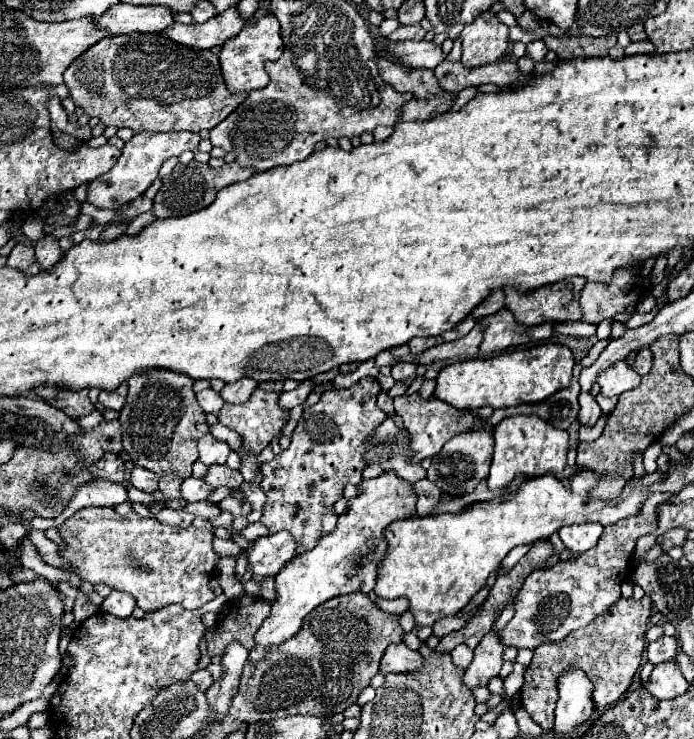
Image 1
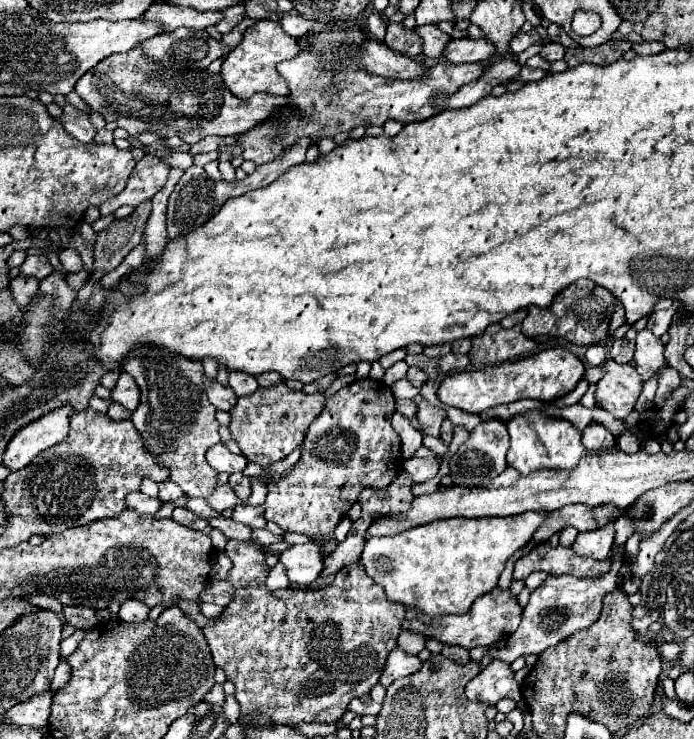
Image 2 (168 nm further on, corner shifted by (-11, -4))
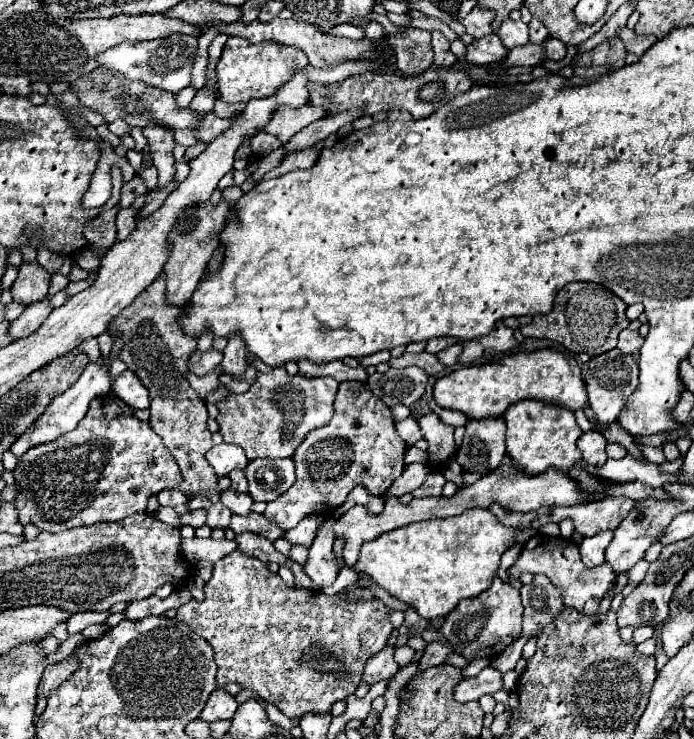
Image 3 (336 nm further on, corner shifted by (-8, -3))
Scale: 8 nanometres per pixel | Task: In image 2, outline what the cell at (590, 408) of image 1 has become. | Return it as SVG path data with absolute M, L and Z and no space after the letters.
M591 424L583 430L583 446L587 450L609 450L615 446L615 436L599 424Z

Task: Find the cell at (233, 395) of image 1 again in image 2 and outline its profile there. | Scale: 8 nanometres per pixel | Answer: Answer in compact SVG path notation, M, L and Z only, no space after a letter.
M233 370L229 374L229 386L235 390L237 396L247 396L247 394L253 394L259 384L257 384L255 376L241 372L241 370Z

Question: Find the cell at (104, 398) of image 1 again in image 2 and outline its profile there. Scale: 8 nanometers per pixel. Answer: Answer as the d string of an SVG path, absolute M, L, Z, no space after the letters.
M121 372L117 386L111 390L111 398L113 398L113 402L123 404L131 412L139 406L139 386L127 372Z

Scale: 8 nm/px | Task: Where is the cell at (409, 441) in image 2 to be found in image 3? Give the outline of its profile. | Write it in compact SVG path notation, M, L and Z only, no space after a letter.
M410 415L408 419L396 423L396 431L398 431L398 435L406 441L408 447L412 447L418 439L422 439L422 433L420 433L420 427L418 427L418 421L416 421L412 415Z

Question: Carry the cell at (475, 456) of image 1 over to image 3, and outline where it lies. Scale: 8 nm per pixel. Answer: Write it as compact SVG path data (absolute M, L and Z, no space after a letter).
M502 417L468 421L464 441L456 451L456 461L466 473L492 473L504 457L504 435L506 425Z

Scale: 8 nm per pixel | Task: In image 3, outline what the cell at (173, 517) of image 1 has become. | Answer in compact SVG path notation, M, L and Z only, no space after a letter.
M204 509L182 513L182 515L180 515L180 523L182 523L182 525L190 525L190 527L198 529L198 527L206 525L206 513L204 513Z

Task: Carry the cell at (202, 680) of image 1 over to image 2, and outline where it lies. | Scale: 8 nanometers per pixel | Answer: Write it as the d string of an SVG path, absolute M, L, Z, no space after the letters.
M215 684L213 690L207 694L205 702L211 702L211 704L217 704L217 706L223 706L223 704L225 704L225 692L223 692L223 686L221 686L221 684Z

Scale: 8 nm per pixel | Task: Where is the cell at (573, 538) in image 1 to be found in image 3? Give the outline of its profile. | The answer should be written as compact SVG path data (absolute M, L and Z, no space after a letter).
M612 531L584 537L580 541L580 555L582 555L584 565L586 567L600 565L604 561L604 553L606 553L606 547L610 545L610 541L612 541Z

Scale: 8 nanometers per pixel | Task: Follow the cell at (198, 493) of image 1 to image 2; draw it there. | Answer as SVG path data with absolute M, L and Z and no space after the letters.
M219 484L219 486L215 488L215 494L211 494L211 498L207 498L207 502L209 502L215 510L219 510L219 512L243 504L243 502L235 496L235 492L231 490L229 484Z

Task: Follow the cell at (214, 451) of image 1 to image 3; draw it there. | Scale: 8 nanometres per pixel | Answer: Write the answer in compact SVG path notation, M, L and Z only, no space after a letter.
M228 443L214 445L206 453L206 459L214 467L218 477L220 475L228 475L232 469L244 469L246 463L248 463L244 451L240 447L236 447L236 445L228 445Z

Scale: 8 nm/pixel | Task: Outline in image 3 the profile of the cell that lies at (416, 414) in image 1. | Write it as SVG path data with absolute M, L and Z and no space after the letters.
M410 463L406 465L404 473L392 483L392 487L384 493L386 495L394 495L394 497L400 497L404 493L412 493L416 487L420 487L428 475L428 465L426 463Z

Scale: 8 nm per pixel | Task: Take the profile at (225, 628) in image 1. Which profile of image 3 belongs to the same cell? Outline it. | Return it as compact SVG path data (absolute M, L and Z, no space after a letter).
M232 551L214 565L212 579L204 587L206 599L202 603L194 599L188 601L178 609L176 619L186 623L196 635L204 637L214 649L214 659L218 665L218 685L236 683L244 689L250 689L264 701L276 705L286 717L300 719L308 713L326 715L336 701L346 699L356 691L368 657L388 645L388 637L394 629L390 623L392 609L388 609L376 597L372 597L370 601L348 601L346 593L350 589L352 587L346 587L342 593L328 597L320 591L288 587L280 579L280 575L272 573L260 559Z

